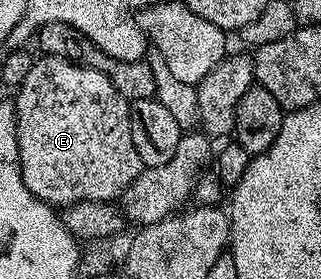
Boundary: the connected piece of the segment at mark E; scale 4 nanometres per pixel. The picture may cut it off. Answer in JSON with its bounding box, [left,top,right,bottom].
[16,54,141,208]

